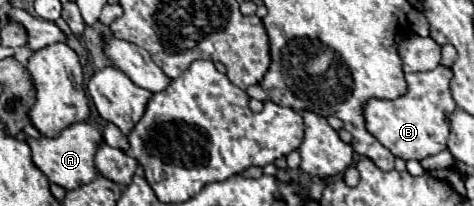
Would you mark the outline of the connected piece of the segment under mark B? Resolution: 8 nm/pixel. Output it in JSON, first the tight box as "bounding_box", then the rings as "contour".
{"bounding_box":[364,65,456,161],"contour":[[[438,65],[432,71],[406,73],[408,91],[390,101],[390,99],[368,99],[364,105],[364,121],[370,135],[374,135],[392,155],[402,157],[404,161],[416,159],[422,161],[430,155],[436,155],[446,149],[446,133],[450,131],[448,117],[456,109],[456,103],[448,89],[450,69]]]}

